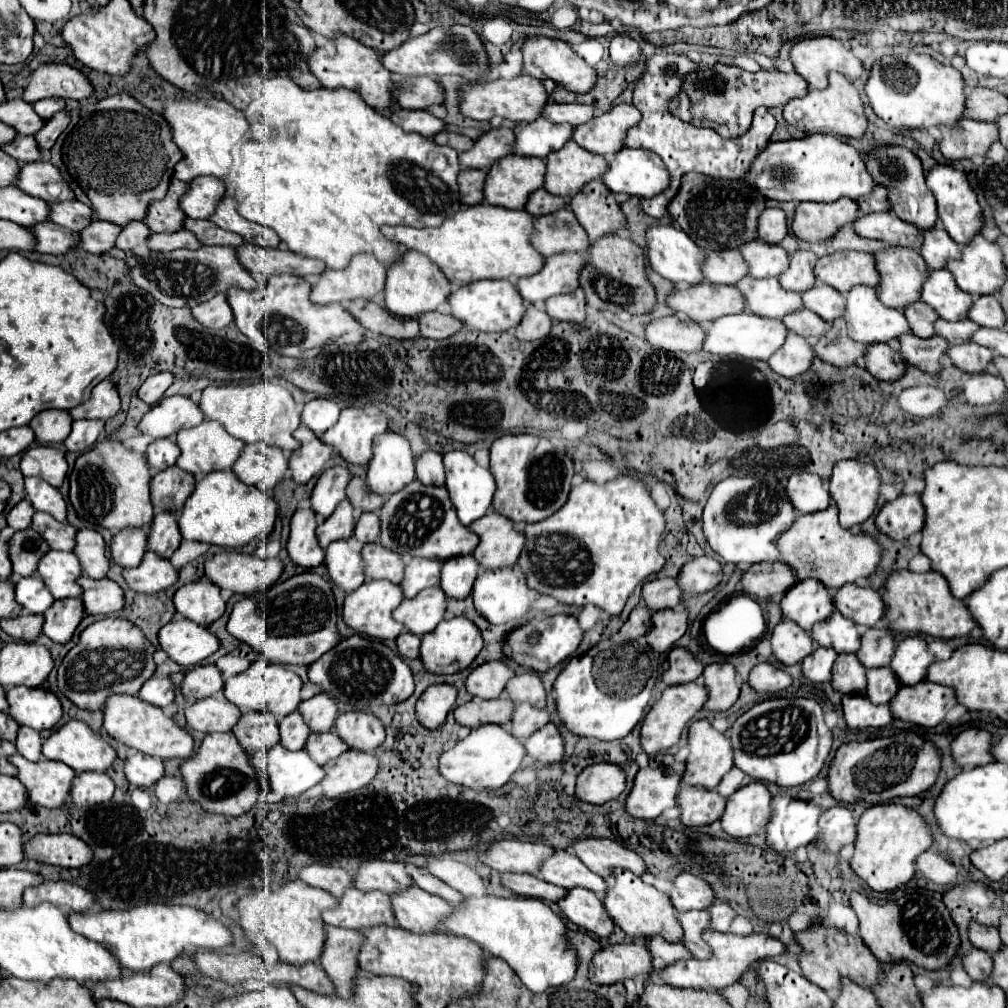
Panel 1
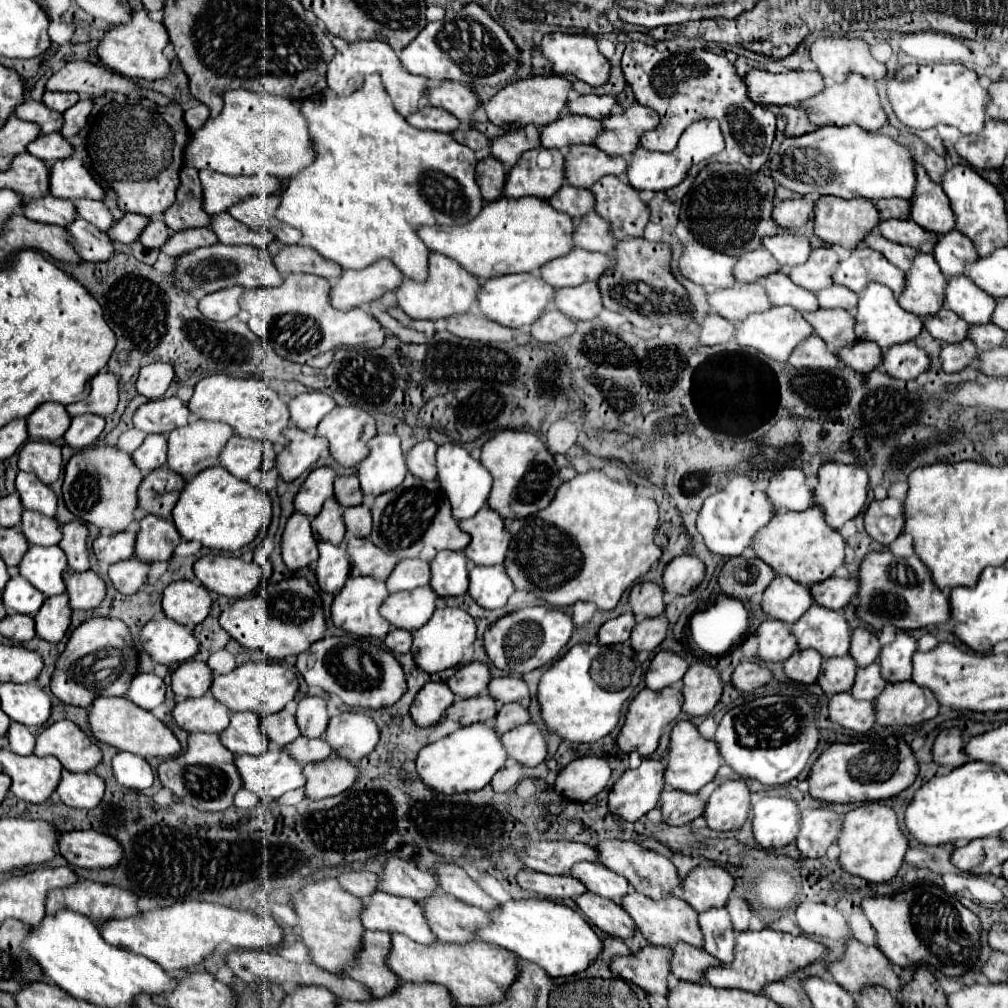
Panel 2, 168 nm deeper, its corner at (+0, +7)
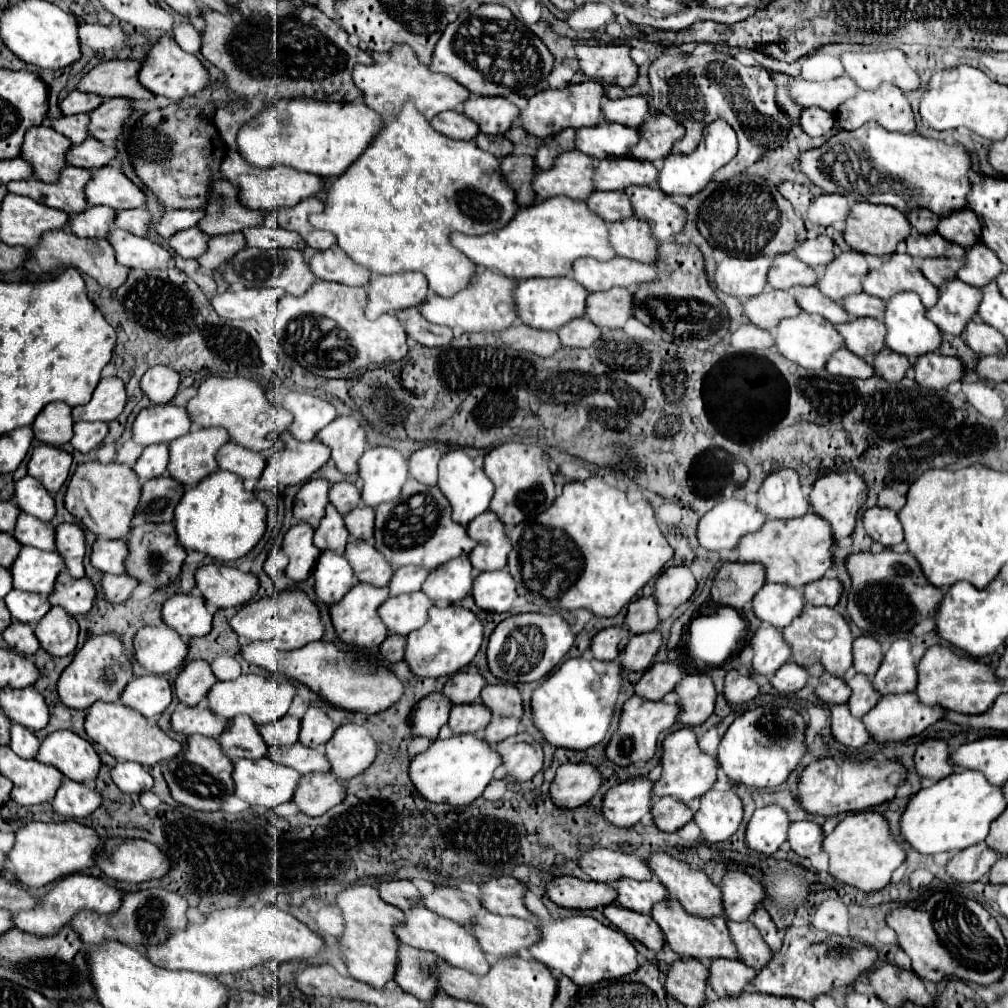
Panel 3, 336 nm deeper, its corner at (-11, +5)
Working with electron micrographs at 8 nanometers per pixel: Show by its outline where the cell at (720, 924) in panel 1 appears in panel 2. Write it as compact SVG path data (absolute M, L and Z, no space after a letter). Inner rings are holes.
M730 896L728 904L726 904L726 910L732 918L732 926L736 932L742 932L742 930L748 930L748 918L750 918L750 906L742 900L742 898L736 898L736 896Z

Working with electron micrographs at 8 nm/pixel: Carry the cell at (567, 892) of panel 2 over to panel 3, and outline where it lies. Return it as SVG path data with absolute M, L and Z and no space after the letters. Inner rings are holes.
M559 876L547 884L549 898L561 908L593 910L615 902L615 888L605 882L585 882L575 876Z

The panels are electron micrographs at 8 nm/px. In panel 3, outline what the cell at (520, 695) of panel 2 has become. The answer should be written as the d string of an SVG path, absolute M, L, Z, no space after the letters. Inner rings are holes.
M497 684L497 686L485 686L481 694L481 702L491 710L491 714L499 716L517 716L523 714L521 694L513 684Z

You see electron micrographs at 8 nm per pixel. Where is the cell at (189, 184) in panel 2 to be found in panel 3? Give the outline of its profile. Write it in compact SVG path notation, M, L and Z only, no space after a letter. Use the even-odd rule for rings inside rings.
M215 180L205 212L207 216L199 222L199 228L209 236L261 226L265 218L263 210L247 210L245 206L239 206L239 194L235 194L235 186L227 180Z

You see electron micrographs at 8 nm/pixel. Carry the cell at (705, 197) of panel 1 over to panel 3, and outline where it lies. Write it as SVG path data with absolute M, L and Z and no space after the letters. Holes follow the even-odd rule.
M737 174L725 180L717 192L713 192L699 210L697 228L701 236L729 256L757 258L779 256L795 252L795 246L805 240L803 218L795 214L789 200L785 200L777 186L761 176Z

